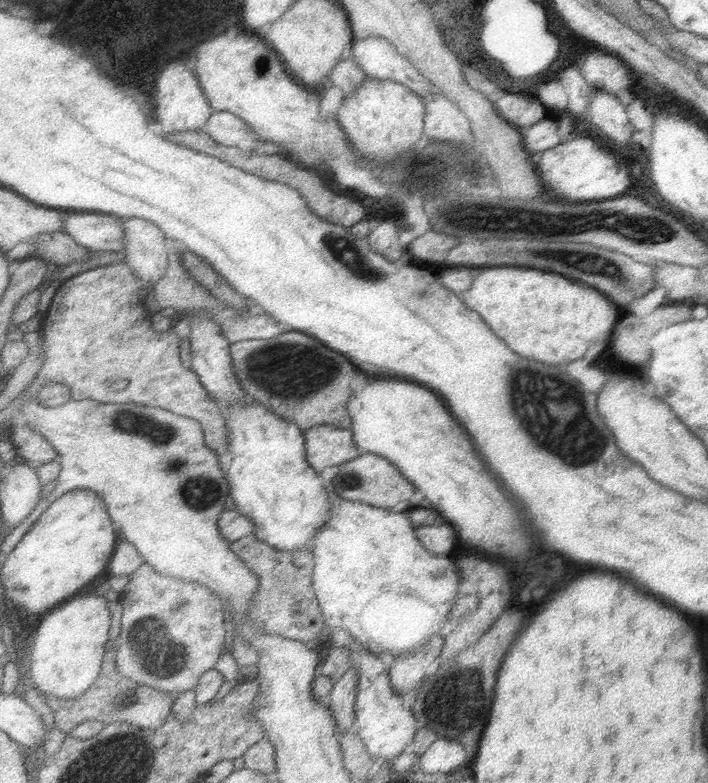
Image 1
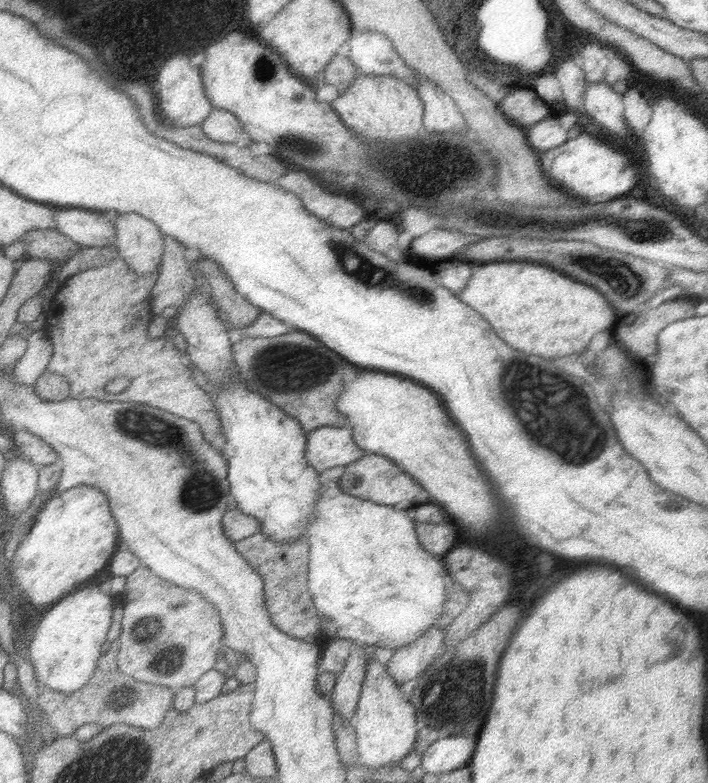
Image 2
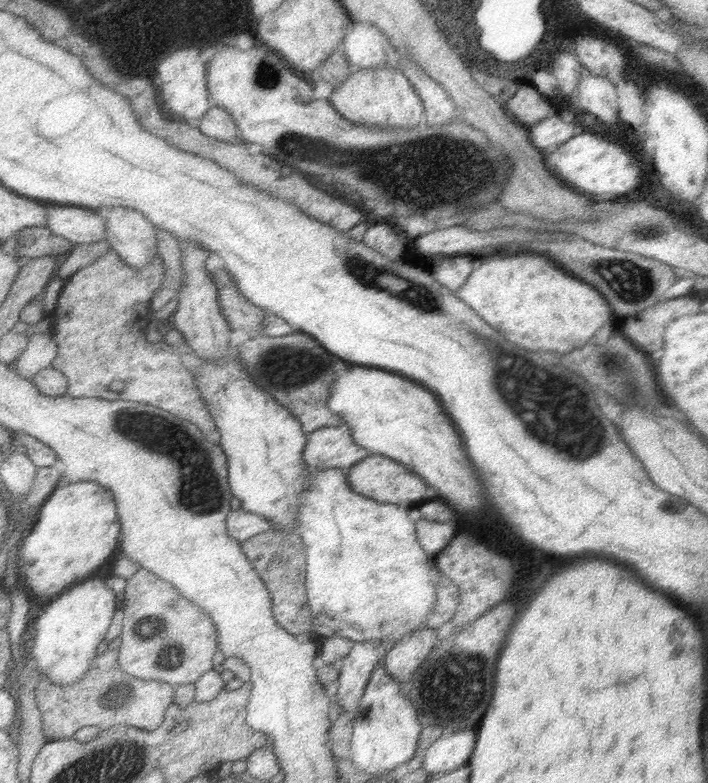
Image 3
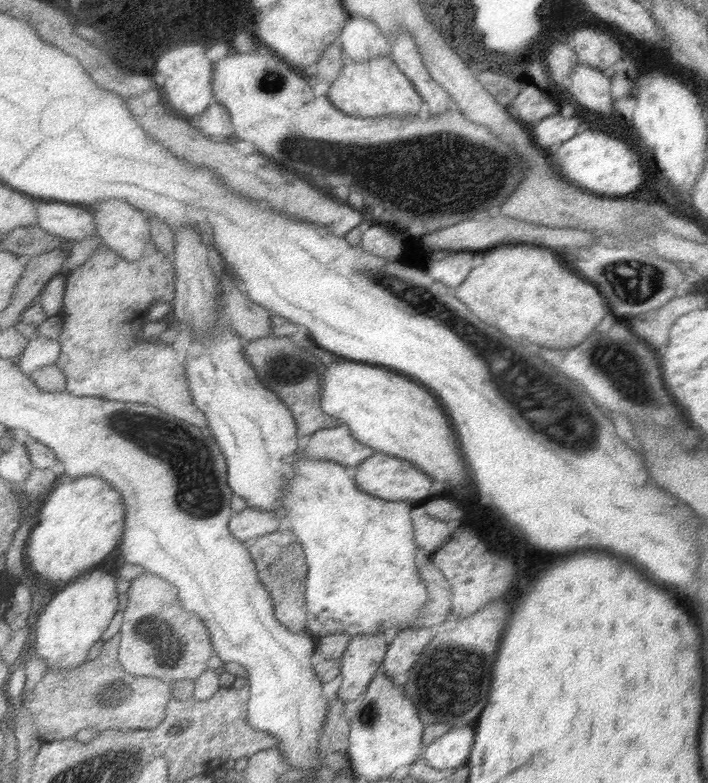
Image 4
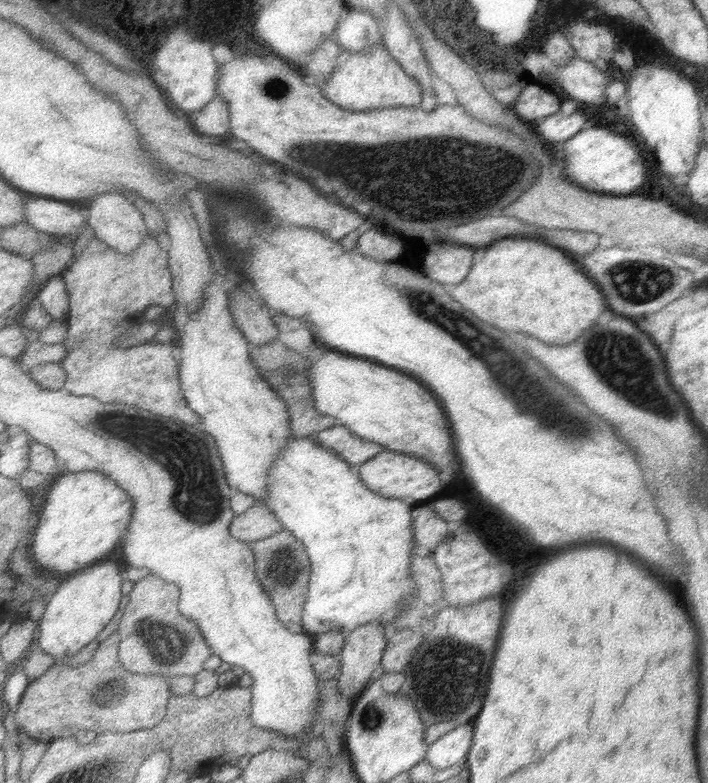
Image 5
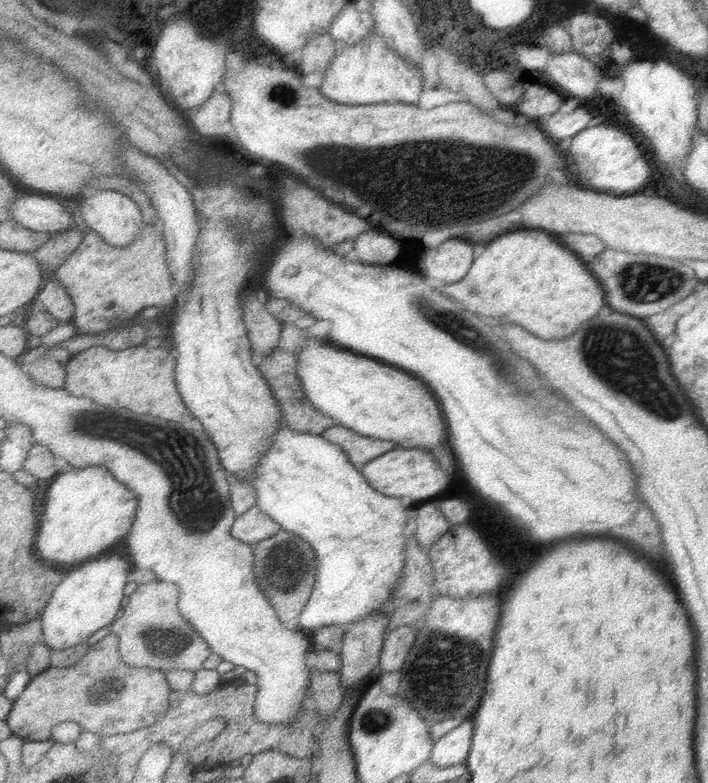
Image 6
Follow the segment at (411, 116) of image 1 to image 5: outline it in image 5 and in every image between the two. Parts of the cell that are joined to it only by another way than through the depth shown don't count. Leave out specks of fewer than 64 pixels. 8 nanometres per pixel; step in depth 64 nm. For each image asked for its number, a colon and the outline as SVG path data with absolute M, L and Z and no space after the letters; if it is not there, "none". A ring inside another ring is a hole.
2: M359 74L355 82L333 102L345 124L371 140L401 140L419 134L425 118L425 104L419 90L393 74Z
3: M351 64L349 78L343 82L341 88L335 90L335 94L329 100L345 118L359 124L411 128L421 122L423 112L425 112L423 98L413 88L413 82L401 68L395 68L395 66L361 68L361 66Z
4: M375 56L369 60L347 60L341 76L337 78L337 82L333 82L327 96L333 100L333 104L337 104L337 108L351 116L415 116L425 104L425 98L415 86L417 84L409 80L409 76L401 70L393 56Z
5: M375 44L373 48L363 48L359 52L343 48L341 66L337 66L333 76L327 80L325 96L347 110L371 110L391 106L419 108L425 98L425 88L421 86L421 80L409 74L385 44Z

